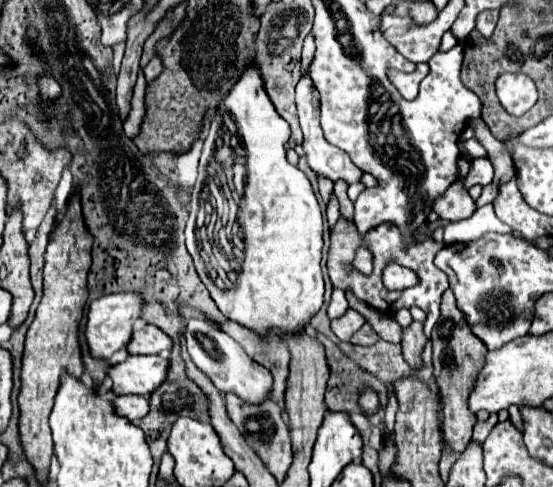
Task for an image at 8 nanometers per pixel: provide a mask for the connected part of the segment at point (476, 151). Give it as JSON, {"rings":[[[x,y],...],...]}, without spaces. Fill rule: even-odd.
{"rings":[[[462,141],[460,145],[462,145],[462,149],[460,149],[460,151],[462,151],[462,153],[468,153],[468,155],[470,155],[470,157],[474,157],[474,159],[476,159],[476,157],[484,157],[484,155],[486,155],[486,149],[484,149],[478,141]]]}

